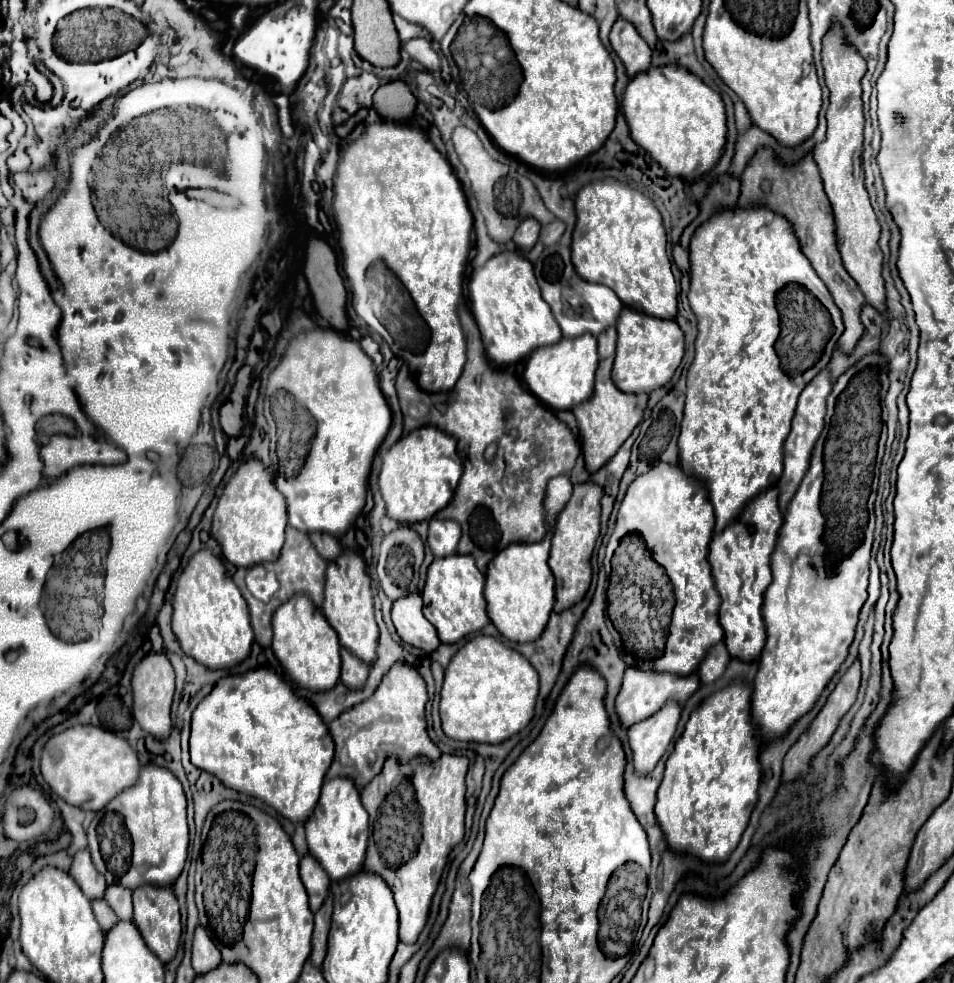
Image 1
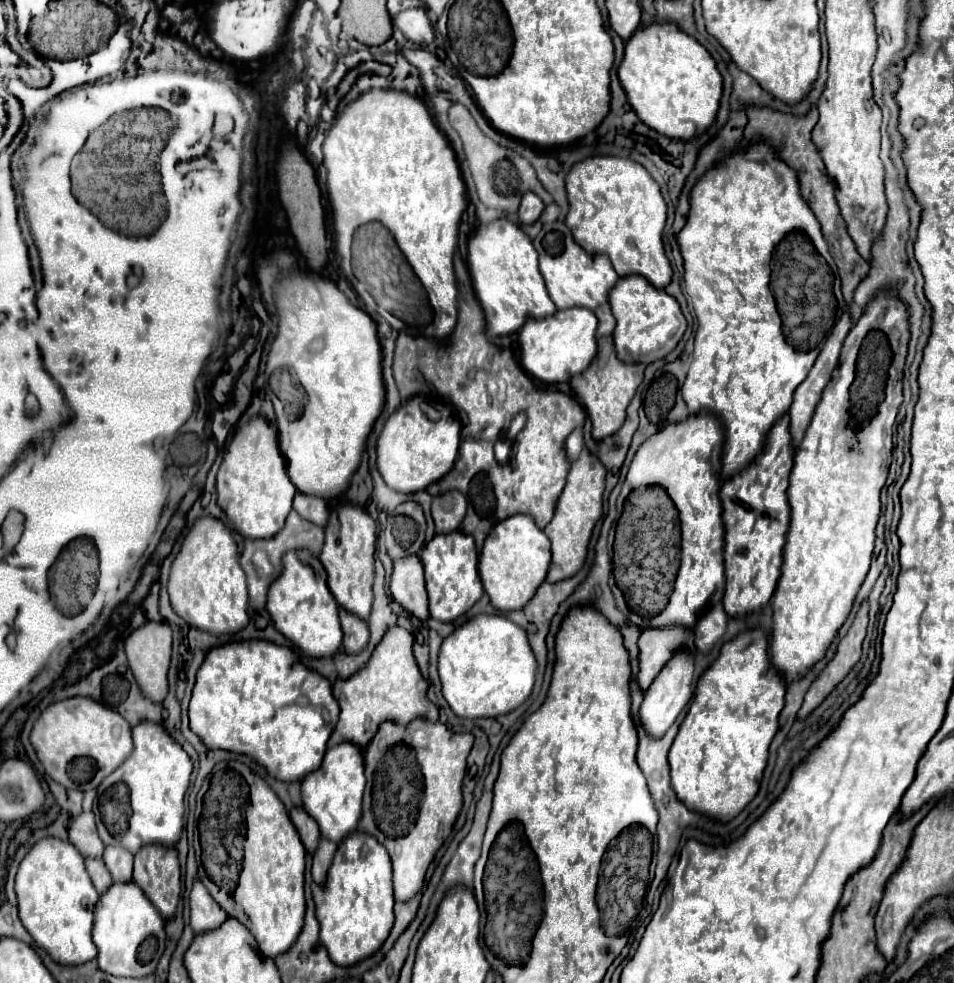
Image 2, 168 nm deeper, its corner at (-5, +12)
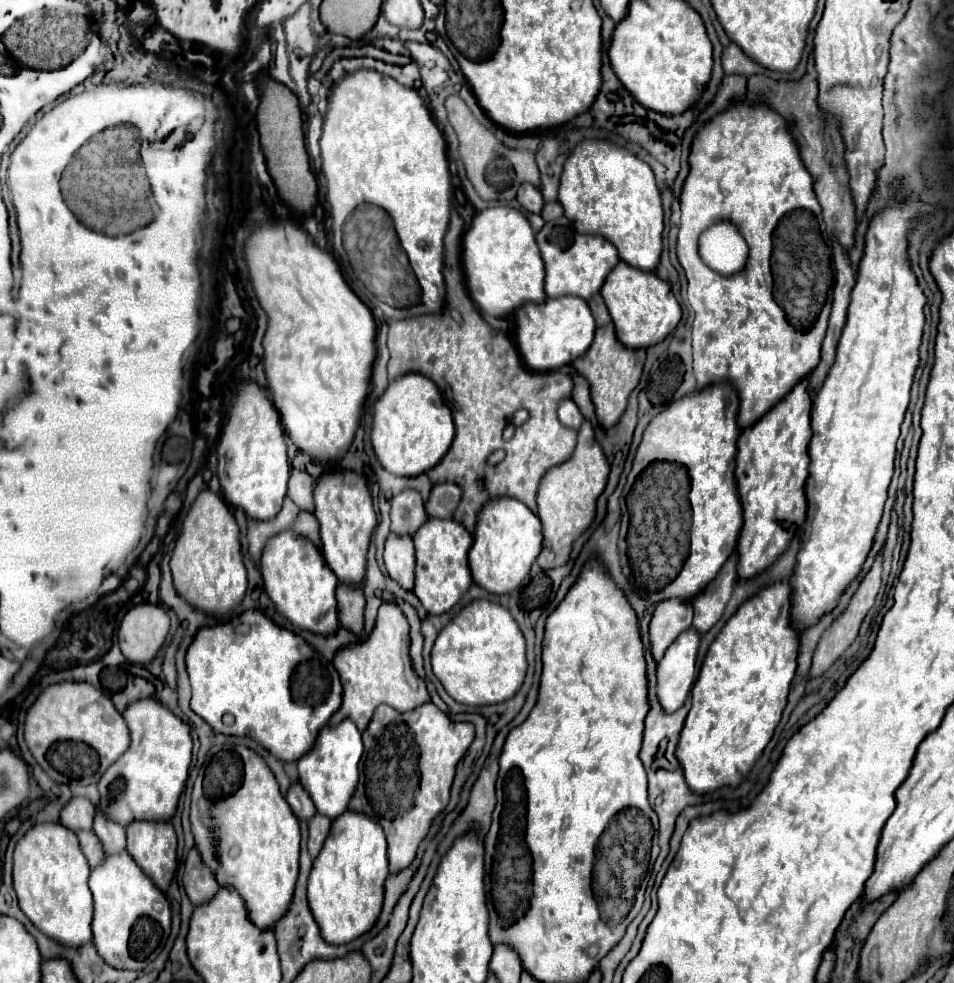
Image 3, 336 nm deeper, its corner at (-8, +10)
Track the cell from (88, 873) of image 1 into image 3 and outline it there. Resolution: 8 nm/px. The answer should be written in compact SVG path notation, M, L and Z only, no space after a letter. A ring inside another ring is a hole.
M73 796L59 814L59 822L71 830L91 830L93 828L93 804L89 798L83 796Z

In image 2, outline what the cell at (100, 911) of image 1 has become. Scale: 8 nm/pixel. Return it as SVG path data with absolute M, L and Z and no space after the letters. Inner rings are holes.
M88 858L86 860L86 870L88 870L88 874L92 878L92 884L98 890L98 894L102 894L102 892L106 892L106 888L110 888L112 878L110 878L110 872L106 870L102 858Z

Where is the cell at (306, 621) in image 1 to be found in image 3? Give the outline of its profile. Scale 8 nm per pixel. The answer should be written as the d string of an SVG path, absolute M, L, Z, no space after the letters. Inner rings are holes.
M301 510L297 522L293 522L293 530L277 534L277 538L265 546L265 554L261 556L261 576L267 596L283 618L287 618L295 628L329 636L339 626L335 600L337 576L329 570L325 558L321 558L319 546L315 546L315 542L305 534L319 534L319 526L313 512Z

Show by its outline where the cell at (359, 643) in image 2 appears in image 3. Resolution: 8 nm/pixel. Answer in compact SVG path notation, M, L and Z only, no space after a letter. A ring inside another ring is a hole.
M337 586L337 602L339 602L339 622L351 632L359 634L363 630L363 608L365 598L361 590L353 590L353 586Z

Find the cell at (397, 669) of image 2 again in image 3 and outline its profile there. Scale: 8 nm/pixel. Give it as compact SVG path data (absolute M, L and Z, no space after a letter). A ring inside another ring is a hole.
M383 600L371 634L359 644L347 644L337 650L333 664L341 676L343 700L329 722L339 724L341 718L353 718L357 728L363 732L379 704L389 704L399 712L407 712L431 700L425 682L413 670L409 658L409 624L395 602Z

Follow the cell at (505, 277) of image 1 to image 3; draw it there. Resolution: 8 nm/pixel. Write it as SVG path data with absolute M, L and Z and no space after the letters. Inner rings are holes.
M491 206L473 216L463 236L463 270L471 298L491 316L505 316L525 302L543 302L543 260L529 220L515 208Z

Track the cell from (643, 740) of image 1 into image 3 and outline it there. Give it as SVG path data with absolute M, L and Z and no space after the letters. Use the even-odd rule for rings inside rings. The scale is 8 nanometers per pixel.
M693 626L689 630L685 630L685 634L681 634L673 646L669 646L669 650L665 652L665 656L661 658L659 666L657 666L657 696L661 706L667 712L675 712L677 708L683 706L687 694L691 692L691 686L695 682L695 658L697 658L697 650L699 650L699 634L697 630L693 630Z

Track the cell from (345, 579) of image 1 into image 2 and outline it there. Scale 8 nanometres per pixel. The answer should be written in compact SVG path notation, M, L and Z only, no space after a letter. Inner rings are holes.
M336 506L330 512L326 530L326 542L320 554L320 562L328 572L328 588L340 608L368 622L372 612L372 584L374 584L374 550L376 550L376 522L360 506Z

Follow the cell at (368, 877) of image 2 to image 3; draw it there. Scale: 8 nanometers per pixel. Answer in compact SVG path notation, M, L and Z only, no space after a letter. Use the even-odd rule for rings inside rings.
M345 810L337 822L331 822L307 882L309 908L327 942L345 944L373 928L383 906L383 884L387 874L389 860L385 832L367 814Z

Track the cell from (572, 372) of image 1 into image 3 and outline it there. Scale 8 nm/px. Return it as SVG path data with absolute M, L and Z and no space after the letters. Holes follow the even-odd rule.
M547 298L541 306L521 306L517 310L517 346L525 364L537 372L559 370L587 352L593 342L595 320L581 298Z

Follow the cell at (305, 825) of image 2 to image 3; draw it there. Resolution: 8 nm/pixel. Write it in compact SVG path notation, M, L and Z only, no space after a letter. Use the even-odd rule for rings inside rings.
M291 782L289 792L287 792L285 798L287 798L293 814L303 818L303 820L309 820L313 816L313 812L317 812L313 800L309 798L309 794L305 794L305 788L299 782Z

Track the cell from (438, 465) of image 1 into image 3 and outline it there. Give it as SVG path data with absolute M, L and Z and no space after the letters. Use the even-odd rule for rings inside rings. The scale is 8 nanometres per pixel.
M407 372L389 382L373 406L371 442L385 470L397 476L417 476L433 468L449 450L455 436L451 410L445 406L433 380L419 372Z

